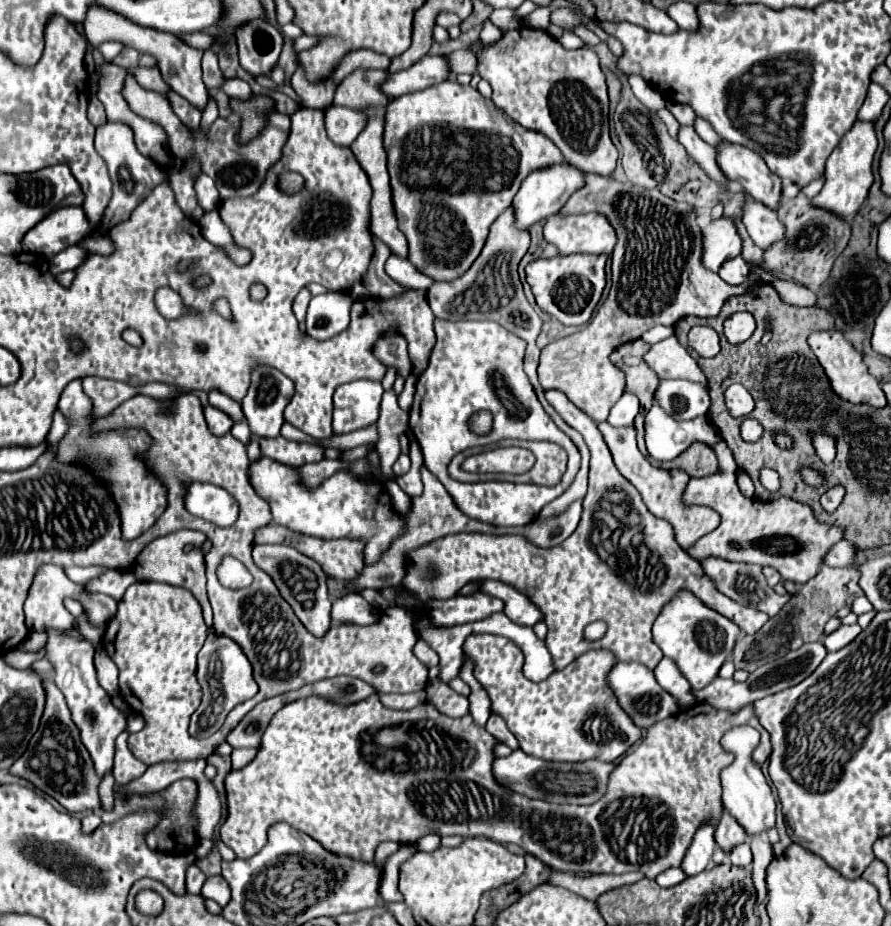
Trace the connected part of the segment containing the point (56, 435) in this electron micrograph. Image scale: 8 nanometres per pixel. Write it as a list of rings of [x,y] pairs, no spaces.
[[[56,411],[56,415],[54,415],[54,423],[52,423],[52,429],[50,429],[50,433],[48,433],[48,443],[50,445],[58,445],[58,439],[62,439],[66,433],[68,433],[68,429],[70,429],[70,423],[64,419],[64,415],[60,413],[60,411]]]

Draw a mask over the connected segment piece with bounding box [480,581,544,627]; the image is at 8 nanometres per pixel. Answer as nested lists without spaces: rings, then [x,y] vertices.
[[[482,581],[482,591],[486,591],[488,595],[496,595],[498,599],[504,601],[504,613],[506,617],[510,617],[514,623],[518,625],[526,625],[526,627],[534,627],[536,623],[540,623],[542,611],[518,589],[514,589],[508,583],[502,581]]]

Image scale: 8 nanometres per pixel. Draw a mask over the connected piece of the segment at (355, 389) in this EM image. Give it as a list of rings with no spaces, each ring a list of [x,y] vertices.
[[[352,381],[334,393],[334,431],[348,433],[368,427],[379,418],[384,389],[376,381]]]

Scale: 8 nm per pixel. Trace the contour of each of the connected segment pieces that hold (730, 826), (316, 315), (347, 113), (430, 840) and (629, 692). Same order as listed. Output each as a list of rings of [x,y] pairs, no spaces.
[[[722,815],[718,827],[716,827],[716,843],[718,847],[728,855],[730,849],[734,849],[736,845],[746,841],[746,833],[742,831],[742,827],[738,827],[738,823],[734,823],[734,819],[730,819],[730,815]]]
[[[326,293],[312,297],[306,315],[306,333],[320,341],[338,335],[350,323],[350,307],[350,295]]]
[[[330,105],[324,109],[324,125],[330,139],[338,145],[350,147],[352,141],[366,127],[368,115],[360,109],[350,109],[342,105]]]
[[[426,835],[416,843],[416,847],[420,847],[418,851],[436,851],[440,847],[440,835]]]
[[[616,663],[610,669],[606,679],[608,679],[608,687],[612,689],[612,693],[618,699],[618,705],[628,713],[630,719],[634,719],[634,723],[640,729],[648,729],[652,723],[658,723],[658,721],[662,721],[678,711],[676,699],[670,693],[666,693],[658,685],[654,673],[640,663]]]

